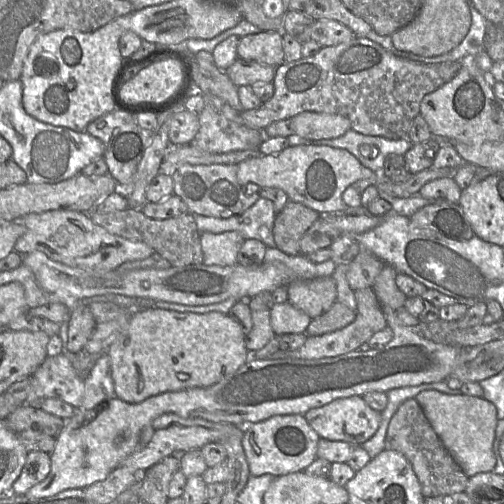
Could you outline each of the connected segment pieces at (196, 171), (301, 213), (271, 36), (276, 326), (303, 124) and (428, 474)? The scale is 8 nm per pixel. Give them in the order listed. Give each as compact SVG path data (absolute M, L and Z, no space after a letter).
M183 164L170 174L174 183L173 195L180 197L193 215L229 218L244 213L261 198L258 193L248 196L242 191L236 164Z
M288 201L275 217L273 236L276 248L292 256L301 255L300 240L319 214L303 204Z
M260 31L240 37L239 58L278 67L285 62L282 31Z
M288 301L274 304L270 312L271 327L276 336L306 333L312 319Z
M304 111L291 119L295 134L310 140L337 138L351 129L350 120L339 114Z
M415 398L401 403L391 417L385 438L385 449L397 451L407 458L421 485L424 497L464 492L467 486L469 477L446 449Z

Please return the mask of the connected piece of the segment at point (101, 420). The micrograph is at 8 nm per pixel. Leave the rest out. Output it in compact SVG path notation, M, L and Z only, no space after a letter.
M382 308L383 313L387 316L387 325L393 331L393 338L385 345L370 348L367 350L356 350L336 357L326 357L321 359L293 359L293 358L280 358L280 359L249 359L247 363L241 366L235 373L225 377L216 384L208 387L194 387L186 388L178 391L165 392L155 396L151 396L140 403L127 403L116 397L107 401L103 408L101 408L96 414L95 412L85 412L75 410L74 415L69 419L65 420L65 426L63 427L57 441L54 450L50 453L51 469L48 476L40 483L31 487L25 494L29 499L43 499L52 497L67 489L84 489L98 481L103 481L106 477L118 467L123 460L125 460L130 454L132 454L140 444L141 434L143 430L151 425L153 420L165 413L174 413L183 418L202 418L211 422L221 422L221 423L232 423L236 426L247 426L254 424L265 419L268 419L275 415L287 415L287 414L301 414L304 415L307 411L313 408L324 406L333 400L339 398L347 398L351 396L363 396L368 392L388 392L394 388L400 388L405 386L417 386L420 384L439 382L446 380L456 367L457 360L460 354L460 349L465 347L456 347L452 345L435 343L433 341L427 340L421 337L418 333L414 332L412 327L402 325L398 318L396 311L390 308Z

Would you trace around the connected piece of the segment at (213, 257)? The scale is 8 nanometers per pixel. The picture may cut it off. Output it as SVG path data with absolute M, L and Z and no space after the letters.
M235 231L219 234L200 233L203 264L207 266L232 266L237 263L238 252L244 238Z

